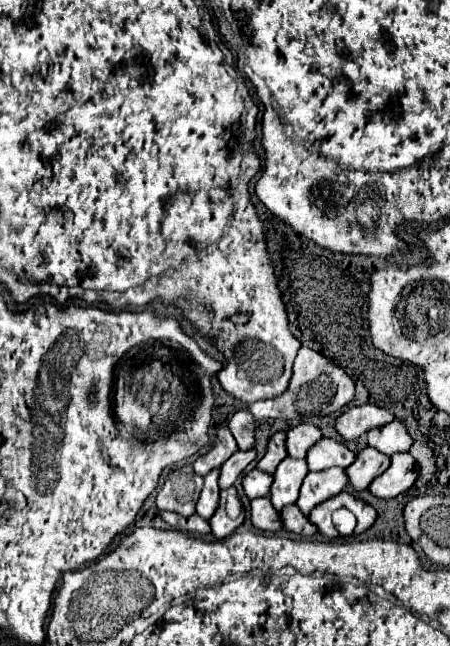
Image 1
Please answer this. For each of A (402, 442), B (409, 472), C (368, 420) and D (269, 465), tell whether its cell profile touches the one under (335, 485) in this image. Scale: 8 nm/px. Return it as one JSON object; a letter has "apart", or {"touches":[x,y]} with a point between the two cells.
{"A":"apart","B":"apart","C":"apart","D":"apart"}

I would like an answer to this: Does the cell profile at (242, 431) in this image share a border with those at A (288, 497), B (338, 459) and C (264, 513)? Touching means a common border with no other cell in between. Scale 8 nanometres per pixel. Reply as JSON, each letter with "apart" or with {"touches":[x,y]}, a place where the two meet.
{"A":"apart","B":"apart","C":"apart"}

